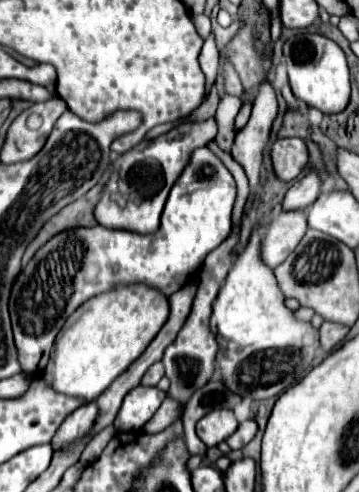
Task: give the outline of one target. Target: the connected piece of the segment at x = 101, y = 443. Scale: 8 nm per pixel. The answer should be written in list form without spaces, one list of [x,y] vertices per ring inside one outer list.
[[[112,426],[100,430],[100,432],[88,442],[88,446],[84,448],[84,452],[82,452],[82,456],[80,456],[80,464],[82,464],[82,466],[90,466],[92,462],[96,462],[98,456],[102,454],[102,450],[106,448],[106,444],[110,442],[110,438],[112,438],[114,434],[116,434],[116,430],[114,430]]]

